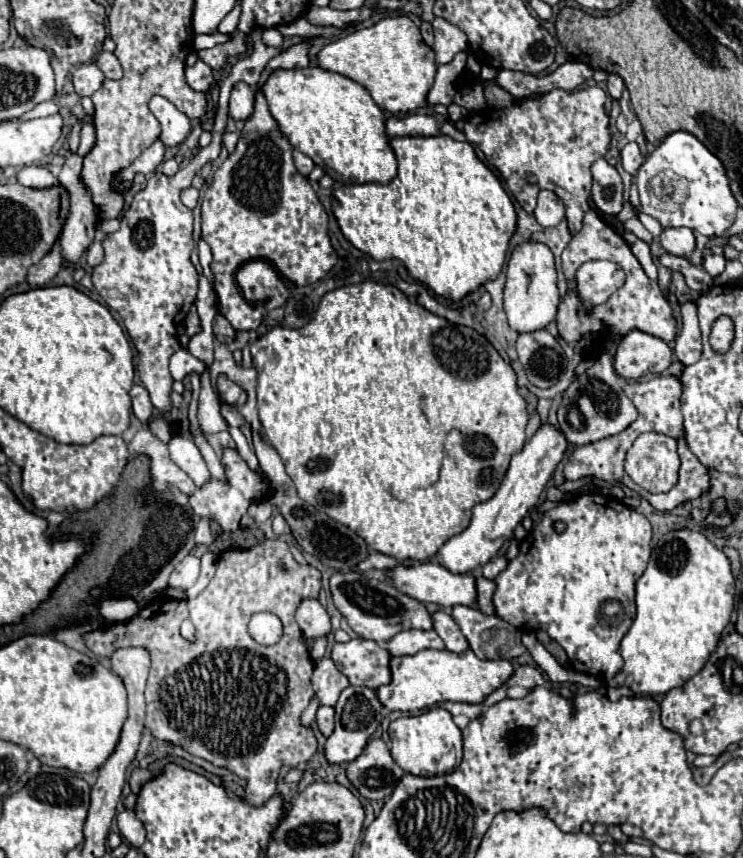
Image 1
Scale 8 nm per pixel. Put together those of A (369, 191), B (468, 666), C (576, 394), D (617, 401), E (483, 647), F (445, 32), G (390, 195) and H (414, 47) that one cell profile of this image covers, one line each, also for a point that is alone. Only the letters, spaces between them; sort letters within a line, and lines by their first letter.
A G
B
C D
E
F
H

